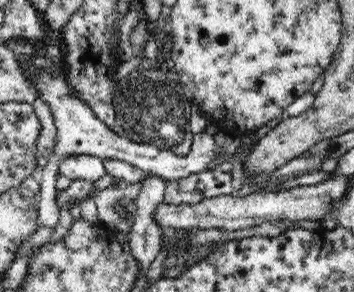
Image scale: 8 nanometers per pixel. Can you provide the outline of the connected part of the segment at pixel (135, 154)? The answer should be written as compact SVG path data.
M44 70L36 71L29 79L29 85L34 88L36 97L41 95L46 103L49 103L51 117L54 118L56 135L55 153L50 155L45 168L43 169L42 182L40 184L41 200L38 204L38 219L41 224L50 228L55 228L59 222L59 207L56 203L56 174L59 171L59 163L66 157L72 155L86 154L102 159L119 159L126 163L139 167L147 174L155 175L166 182L174 179L182 179L191 173L200 173L211 169L213 161L217 162L218 150L221 148L216 144L214 137L205 130L196 134L194 144L189 153L185 156L176 155L170 149L159 149L159 147L135 143L128 138L119 137L102 120L94 115L93 108L77 95L64 74L53 77L52 72Z

